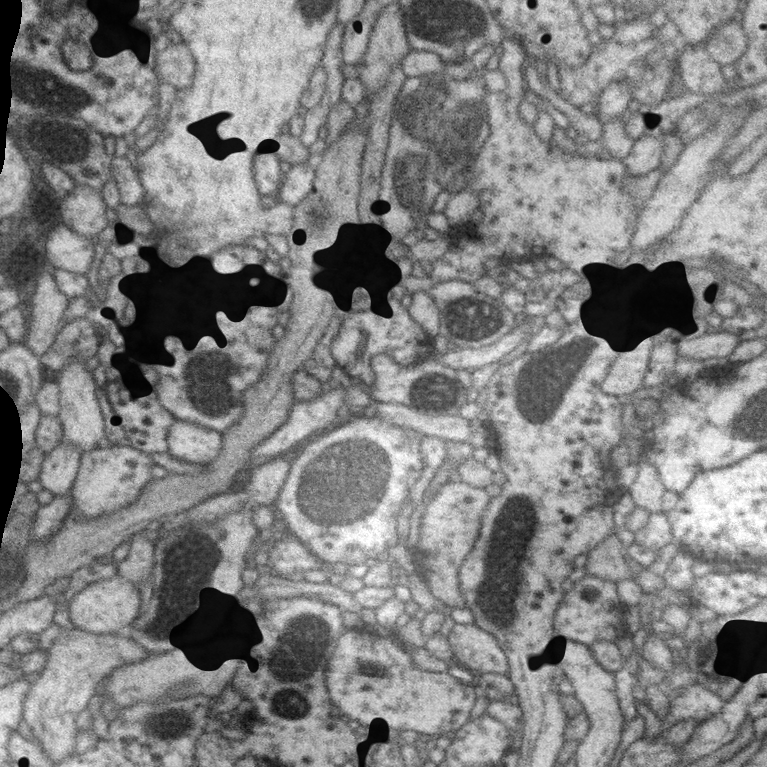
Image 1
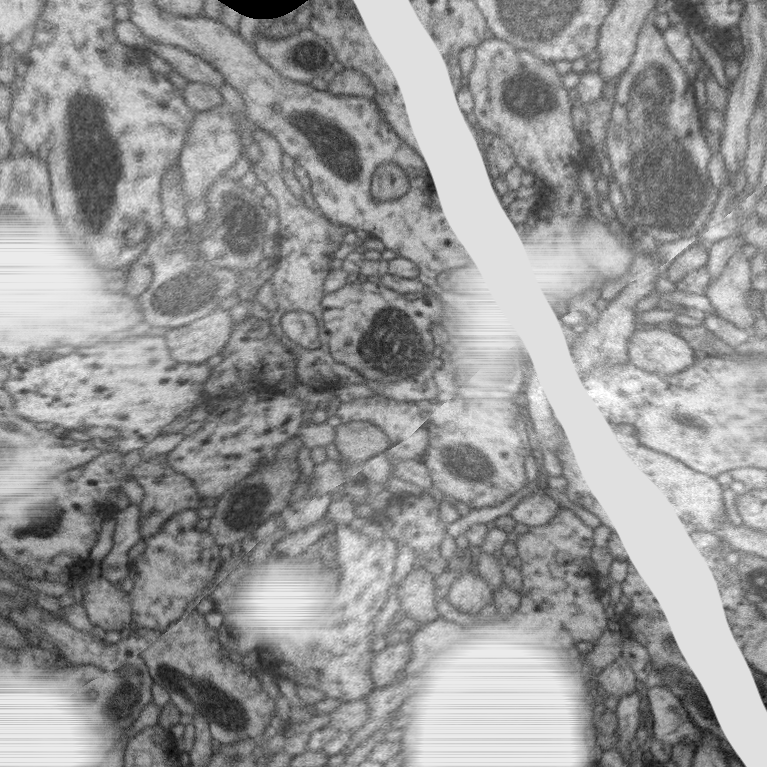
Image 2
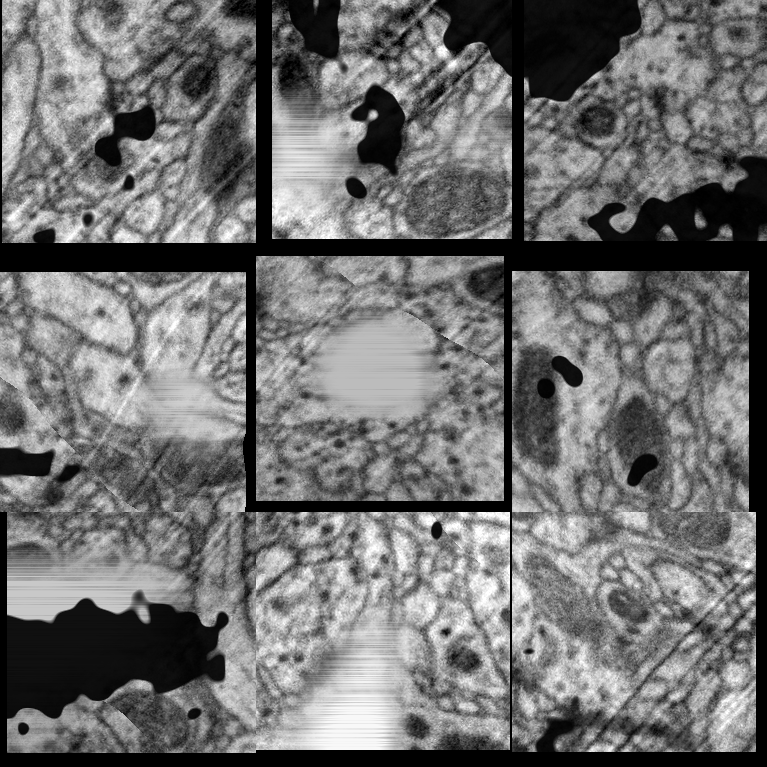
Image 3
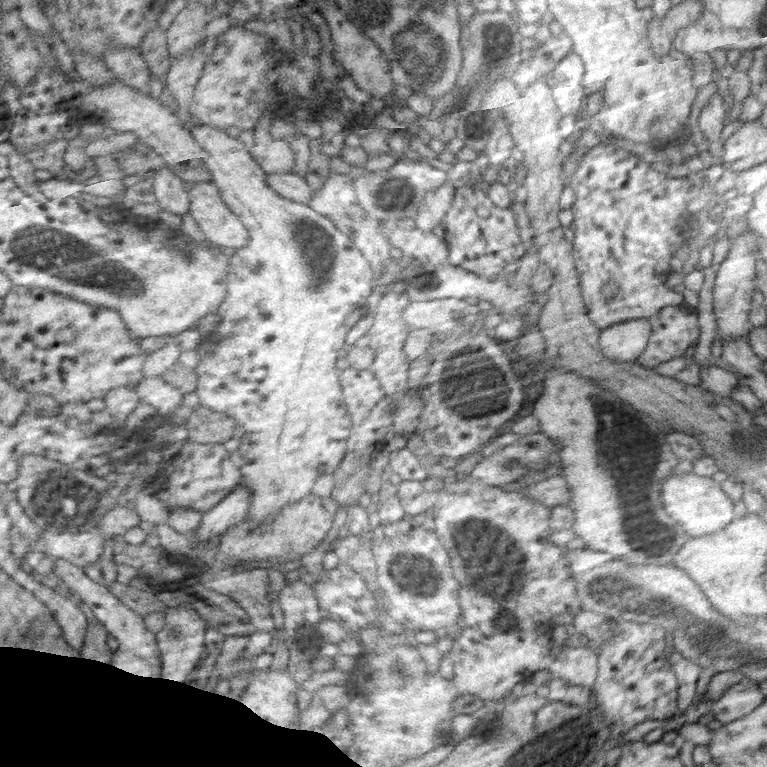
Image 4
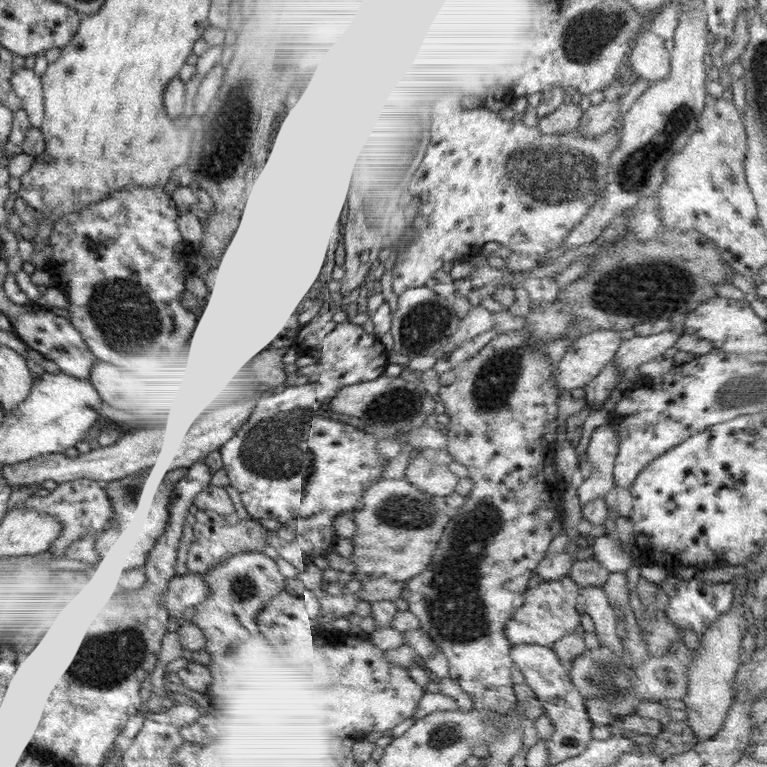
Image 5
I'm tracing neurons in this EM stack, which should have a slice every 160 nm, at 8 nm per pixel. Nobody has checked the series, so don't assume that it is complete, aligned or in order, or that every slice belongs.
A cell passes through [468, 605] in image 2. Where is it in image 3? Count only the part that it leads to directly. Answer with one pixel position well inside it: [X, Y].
[420, 608]

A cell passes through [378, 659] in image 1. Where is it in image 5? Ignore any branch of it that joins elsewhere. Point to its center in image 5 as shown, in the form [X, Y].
[339, 684]

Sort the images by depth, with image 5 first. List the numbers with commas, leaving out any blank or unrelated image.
5, 1, 4, 3, 2

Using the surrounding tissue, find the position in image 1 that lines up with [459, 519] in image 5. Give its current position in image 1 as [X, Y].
[501, 513]

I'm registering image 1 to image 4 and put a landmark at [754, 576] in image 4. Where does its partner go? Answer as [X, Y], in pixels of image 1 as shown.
[46, 666]

